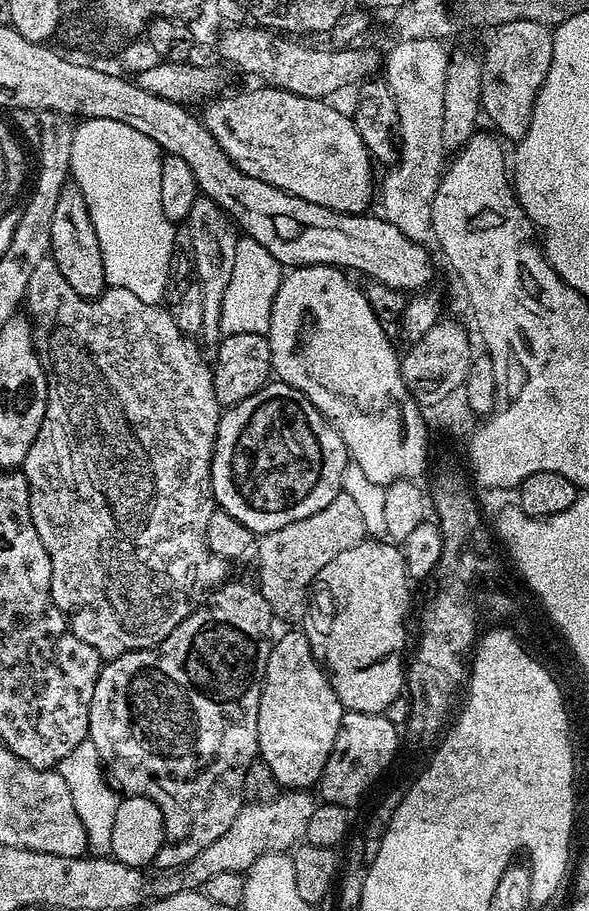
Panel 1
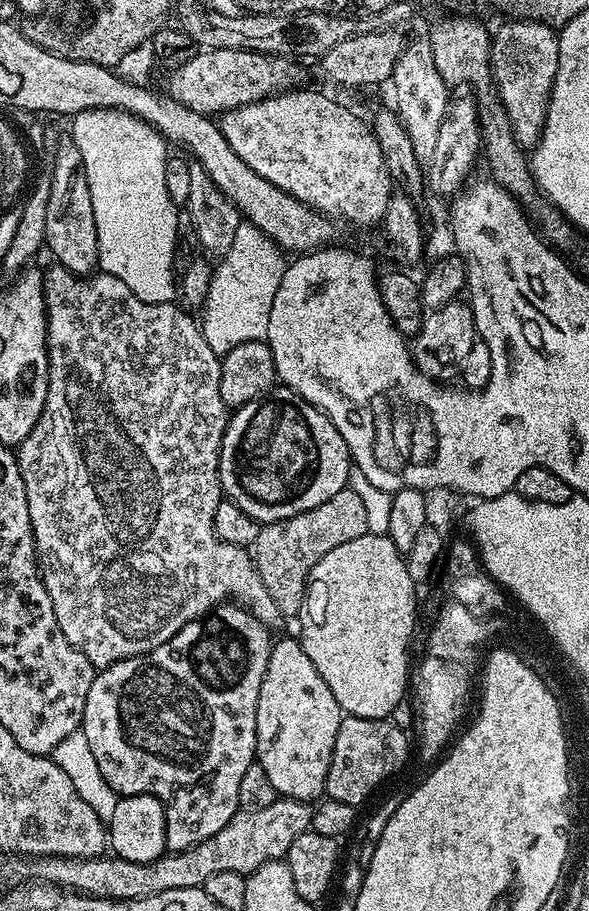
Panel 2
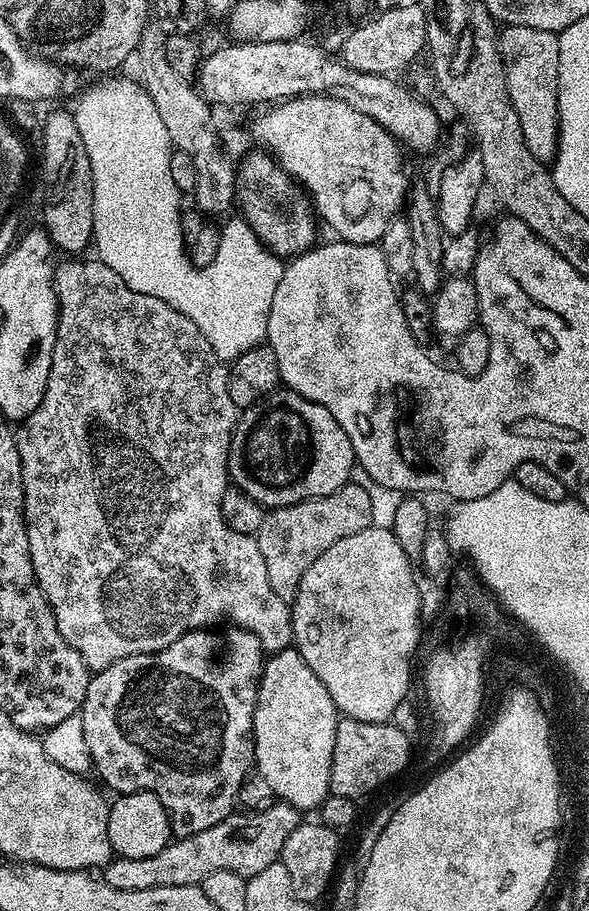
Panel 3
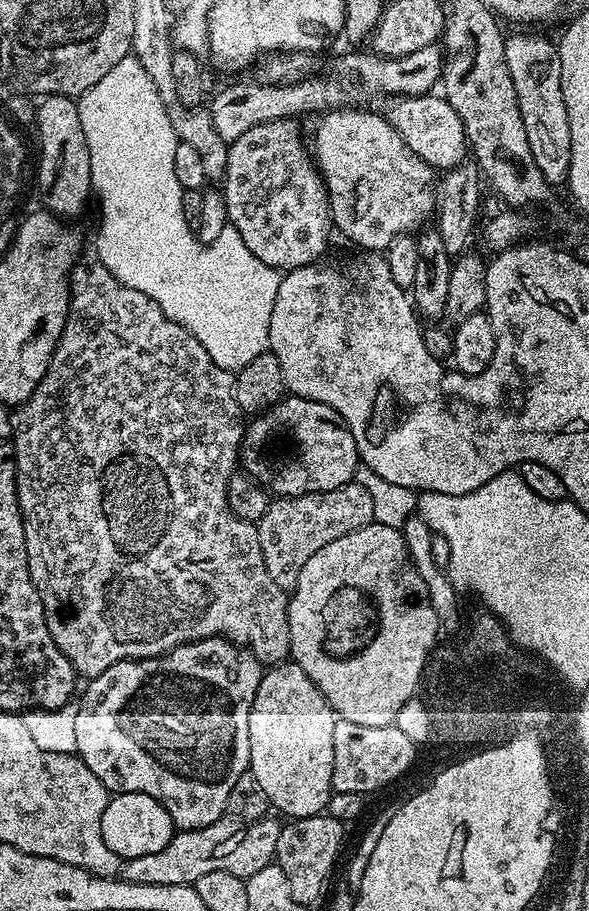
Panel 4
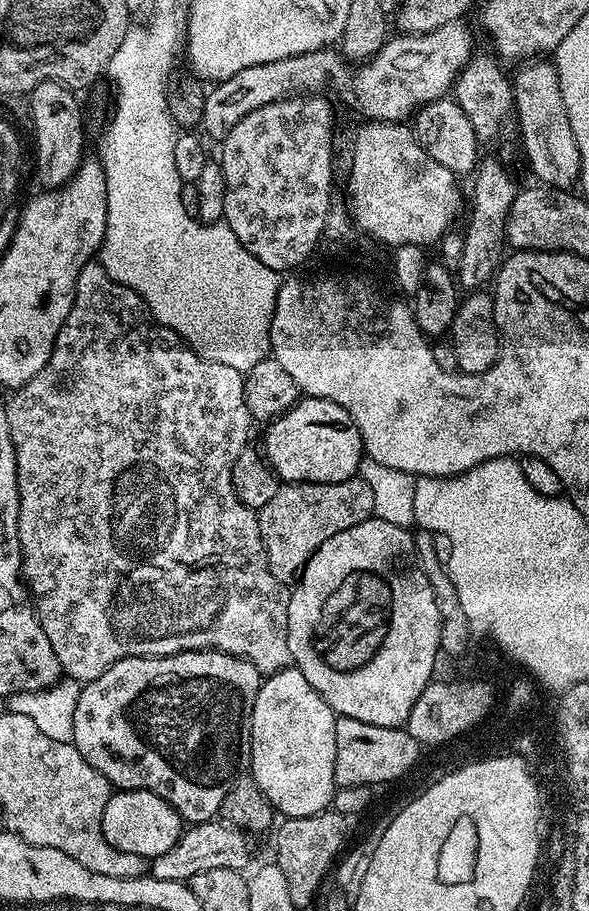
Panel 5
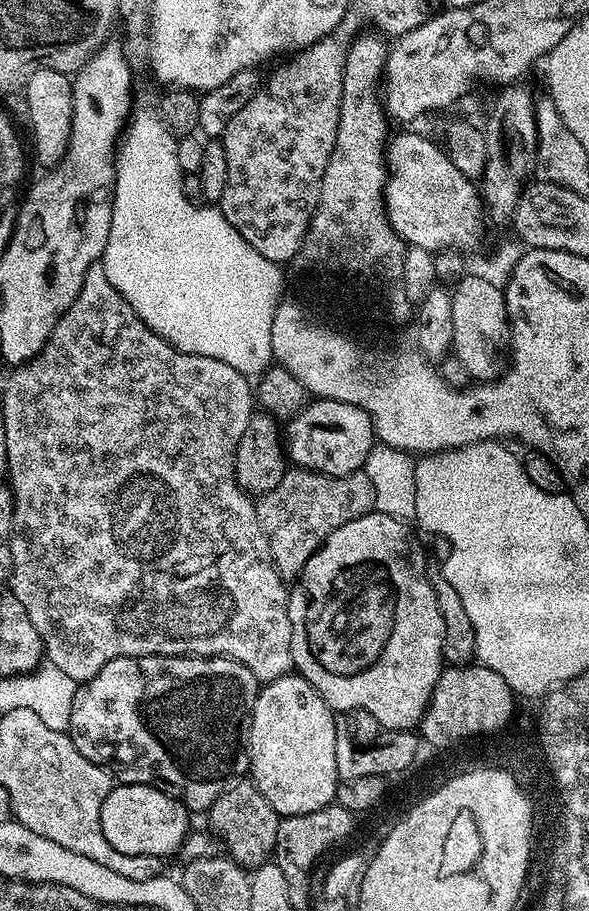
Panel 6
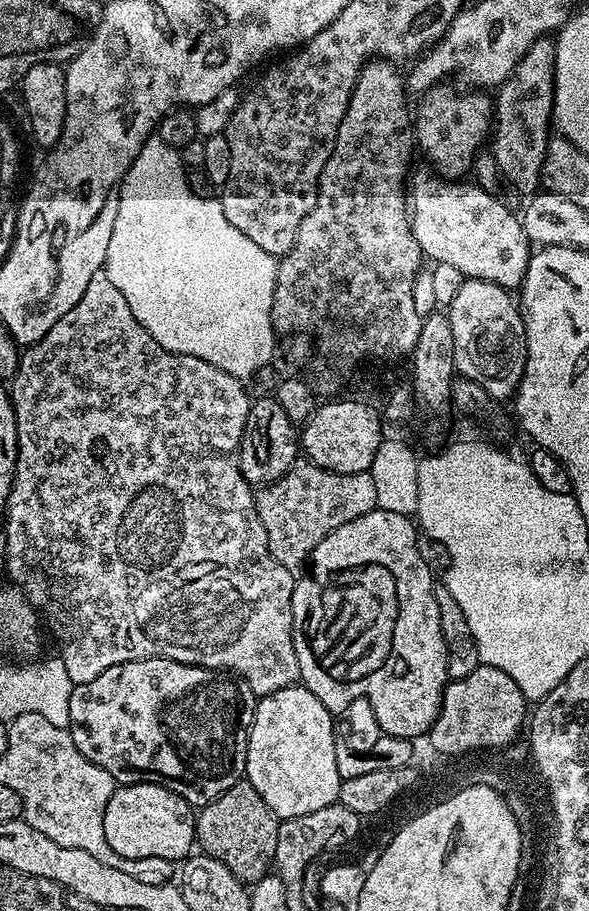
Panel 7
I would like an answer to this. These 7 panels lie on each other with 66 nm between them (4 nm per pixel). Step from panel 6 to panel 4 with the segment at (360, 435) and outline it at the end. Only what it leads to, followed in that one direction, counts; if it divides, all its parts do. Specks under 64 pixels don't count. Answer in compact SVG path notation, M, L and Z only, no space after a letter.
M288 394L273 408L247 421L239 463L256 483L279 498L325 492L353 483L361 459L354 434L350 434L344 419L334 409L317 400Z

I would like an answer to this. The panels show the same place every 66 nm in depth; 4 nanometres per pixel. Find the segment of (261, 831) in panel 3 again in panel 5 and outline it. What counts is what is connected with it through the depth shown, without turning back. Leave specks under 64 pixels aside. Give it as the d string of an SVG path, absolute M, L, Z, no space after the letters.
M219 819L193 824L181 831L180 841L170 846L166 854L151 857L150 875L162 882L191 882L194 874L202 874L202 870L247 869L248 859L252 856L252 844L248 840L251 840L249 833Z

